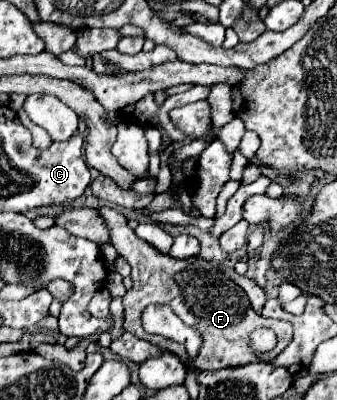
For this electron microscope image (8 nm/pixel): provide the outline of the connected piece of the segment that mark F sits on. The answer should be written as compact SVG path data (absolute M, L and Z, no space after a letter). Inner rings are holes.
M103 206L103 208L97 208L97 212L109 228L109 242L117 248L117 252L131 266L133 288L127 290L127 294L123 296L125 330L127 332L135 334L137 338L149 340L151 344L155 344L159 348L165 348L165 350L177 354L183 362L189 362L189 354L181 344L177 344L175 340L167 340L163 336L147 334L141 326L141 312L145 310L145 306L151 302L161 302L161 304L169 304L171 310L187 326L195 326L201 330L203 346L201 346L197 358L191 360L191 364L201 370L219 370L219 368L241 366L241 364L249 364L249 362L269 362L269 360L273 360L273 356L277 356L289 344L289 340L293 336L293 326L283 320L267 320L267 318L259 316L257 312L253 312L245 292L241 288L237 288L237 284L233 284L229 280L229 276L221 274L221 270L215 264L203 260L201 256L177 260L167 254L161 254L157 248L153 248L151 244L147 244L133 232L127 224L127 218L123 214L119 214L117 210ZM257 328L271 328L275 332L277 344L271 352L257 352L251 348L249 336Z

